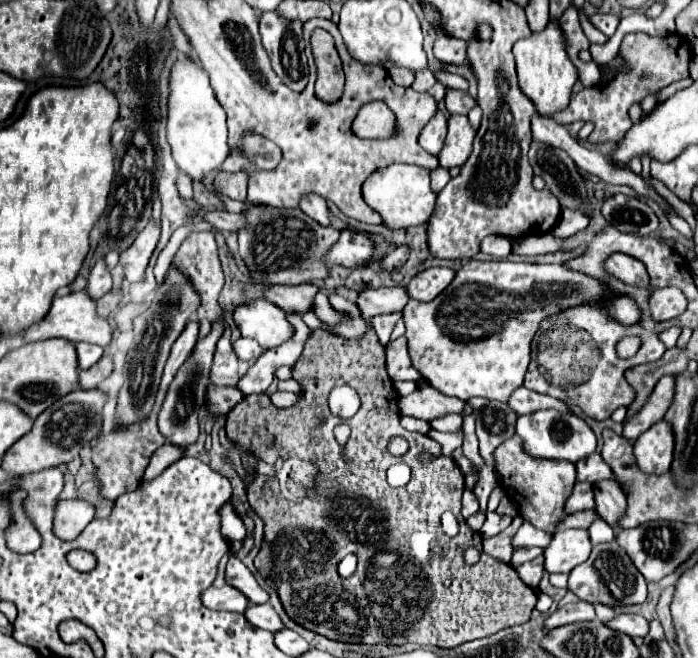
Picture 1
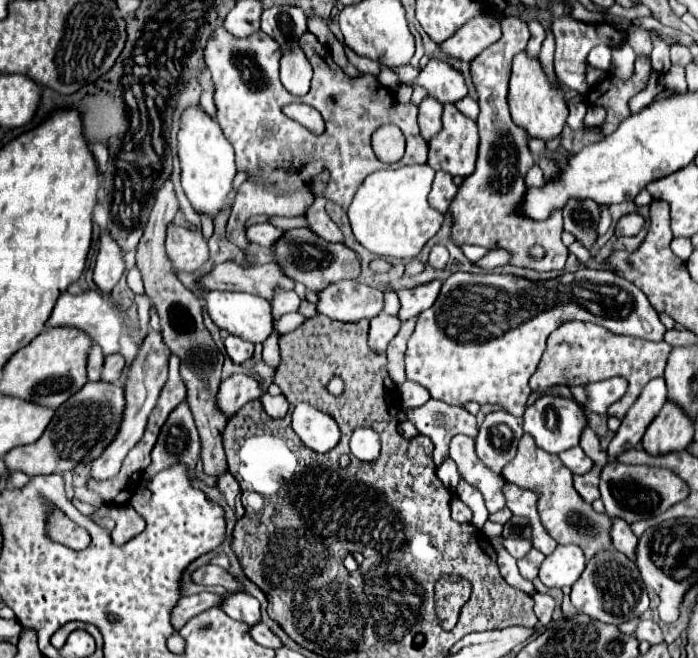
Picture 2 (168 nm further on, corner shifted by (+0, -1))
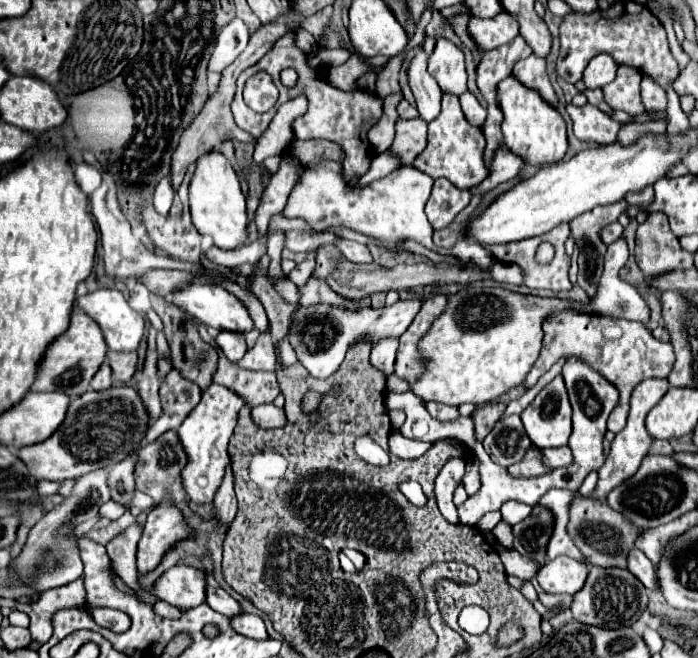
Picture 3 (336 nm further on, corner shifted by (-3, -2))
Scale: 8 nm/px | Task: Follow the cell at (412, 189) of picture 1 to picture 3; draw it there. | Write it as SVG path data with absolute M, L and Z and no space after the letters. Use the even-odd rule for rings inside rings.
M340 162L308 164L288 198L284 214L288 218L300 216L308 220L314 230L326 230L328 226L352 228L364 236L380 240L392 254L398 254L398 244L408 240L432 248L434 228L424 214L432 184L434 180L428 174L412 166L400 166L388 176L374 180L366 188L356 188L340 178Z

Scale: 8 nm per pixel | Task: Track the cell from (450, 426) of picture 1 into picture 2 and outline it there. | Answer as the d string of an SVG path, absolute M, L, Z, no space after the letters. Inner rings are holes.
M455 435L449 445L449 454L455 461L458 471L461 471L461 477L483 493L489 513L507 507L503 495L503 485L507 481L495 471L487 469L487 465L475 455L475 441L471 437Z

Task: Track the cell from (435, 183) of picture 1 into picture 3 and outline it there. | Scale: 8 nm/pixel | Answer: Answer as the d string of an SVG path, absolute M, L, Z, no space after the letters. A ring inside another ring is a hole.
M438 178L426 204L426 216L432 228L434 230L446 228L456 218L456 214L468 206L468 202L470 202L468 190L460 190L454 184L450 184L450 180Z

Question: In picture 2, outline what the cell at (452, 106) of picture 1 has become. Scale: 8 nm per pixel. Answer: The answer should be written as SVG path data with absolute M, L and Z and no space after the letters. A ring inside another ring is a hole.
M431 59L413 83L425 87L441 103L455 103L467 95L463 75L441 59Z

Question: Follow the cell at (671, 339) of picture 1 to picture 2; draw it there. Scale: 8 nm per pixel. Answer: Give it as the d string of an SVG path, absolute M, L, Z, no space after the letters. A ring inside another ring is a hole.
M587 267L577 269L575 273L567 271L557 279L549 279L547 289L543 281L533 283L513 275L471 275L459 271L443 281L441 293L433 307L417 317L417 327L405 351L407 379L423 385L433 399L449 405L465 405L469 401L477 401L479 405L497 403L511 415L521 417L531 393L529 377L537 369L547 337L559 325L575 319L603 325L619 335L633 335L649 341L661 341L663 331L667 331L643 291L611 271L591 271Z

